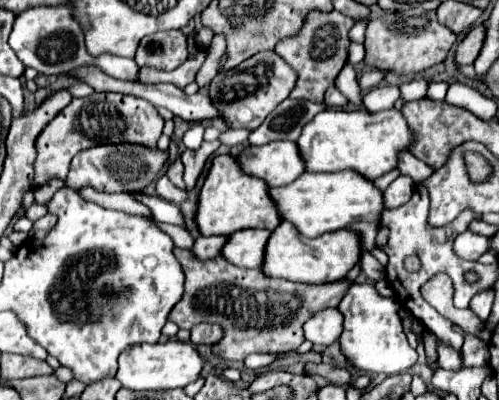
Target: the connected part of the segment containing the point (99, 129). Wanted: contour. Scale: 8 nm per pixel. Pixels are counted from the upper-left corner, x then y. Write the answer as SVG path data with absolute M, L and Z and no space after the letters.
M100 92L100 94L92 94L86 98L74 98L52 122L46 124L46 128L40 132L40 136L36 138L36 162L34 162L34 188L44 186L50 178L58 178L64 180L70 168L70 160L90 148L90 146L98 146L98 144L118 144L118 142L144 142L144 146L156 146L156 140L162 134L162 126L164 120L158 114L158 110L136 96L128 96L128 94L114 94L114 92Z

